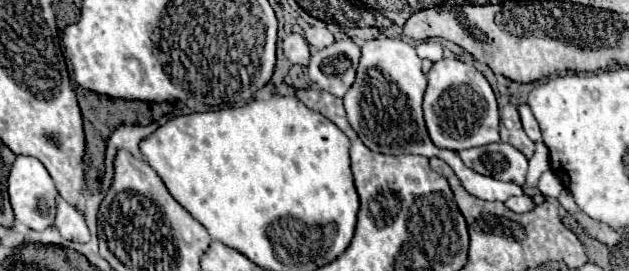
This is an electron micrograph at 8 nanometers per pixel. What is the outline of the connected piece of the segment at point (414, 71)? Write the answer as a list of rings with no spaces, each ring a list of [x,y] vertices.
[[[377,38],[369,40],[361,48],[361,62],[357,68],[357,80],[343,96],[347,118],[351,128],[357,132],[361,142],[379,154],[417,154],[427,158],[439,158],[447,162],[459,176],[465,190],[481,200],[499,200],[505,202],[511,196],[521,196],[523,190],[517,184],[505,184],[489,176],[481,176],[475,170],[463,166],[461,158],[445,148],[439,148],[431,142],[425,120],[423,120],[423,94],[427,88],[427,76],[421,70],[421,58],[415,48],[399,38]]]

